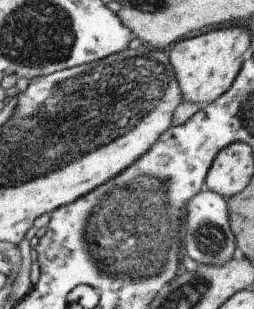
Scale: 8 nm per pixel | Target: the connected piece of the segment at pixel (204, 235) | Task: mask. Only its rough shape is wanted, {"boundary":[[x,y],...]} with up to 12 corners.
{"boundary":[[226,197],[189,203],[185,249],[198,264],[238,255]]}

